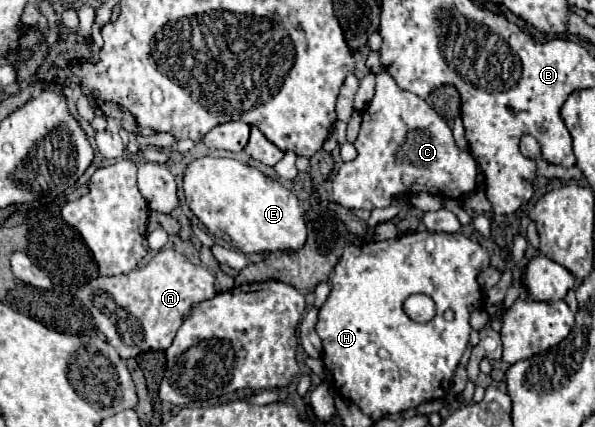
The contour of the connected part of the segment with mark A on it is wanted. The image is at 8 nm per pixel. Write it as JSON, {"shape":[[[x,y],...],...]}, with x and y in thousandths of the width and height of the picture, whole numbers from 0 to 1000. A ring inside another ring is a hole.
{"shape":[[[271,585],[264,600],[254,604],[254,614],[240,628],[220,632],[217,642],[203,642],[203,646],[166,646],[153,660],[146,660],[143,670],[126,679],[129,698],[136,698],[136,707],[150,721],[153,740],[163,754],[163,768],[176,782],[180,801],[200,824],[200,834],[207,843],[213,838],[227,838],[237,824],[247,820],[281,820],[297,782],[297,773],[304,768],[308,749],[321,735],[324,717],[361,698],[368,684],[361,674],[361,646],[341,628],[341,623],[328,623],[321,618],[311,600],[297,595],[294,585]]]}

